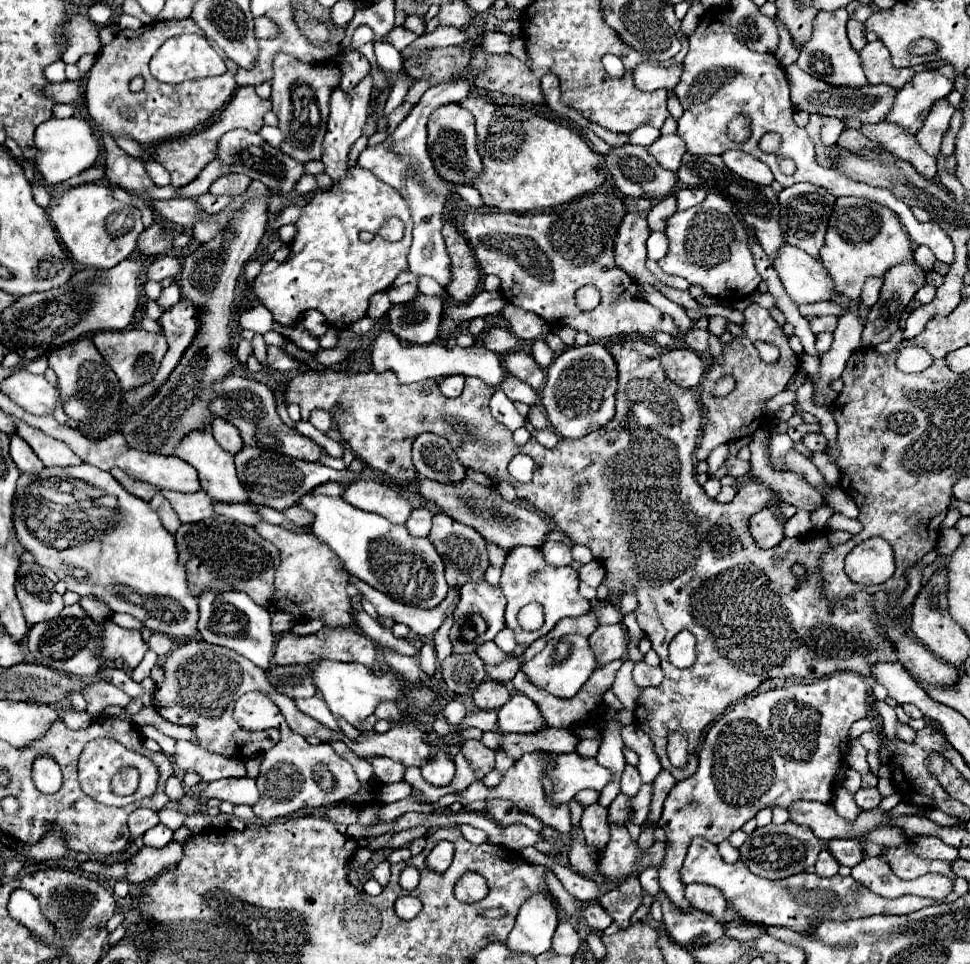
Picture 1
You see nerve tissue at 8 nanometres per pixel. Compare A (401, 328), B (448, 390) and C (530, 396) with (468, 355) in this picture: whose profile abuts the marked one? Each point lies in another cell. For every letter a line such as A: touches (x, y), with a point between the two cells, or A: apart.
A: touches (409, 343)
B: touches (451, 376)
C: touches (503, 380)

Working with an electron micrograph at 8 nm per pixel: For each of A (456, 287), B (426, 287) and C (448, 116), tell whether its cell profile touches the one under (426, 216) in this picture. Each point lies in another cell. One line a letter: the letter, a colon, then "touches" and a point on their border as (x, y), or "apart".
A: touches (446, 250)
B: touches (431, 277)
C: touches (428, 153)

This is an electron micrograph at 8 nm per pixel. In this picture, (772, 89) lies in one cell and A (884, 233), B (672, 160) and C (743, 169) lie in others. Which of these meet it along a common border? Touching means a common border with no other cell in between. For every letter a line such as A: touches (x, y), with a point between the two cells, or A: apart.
A: touches (882, 208)
B: touches (683, 141)
C: touches (755, 157)

